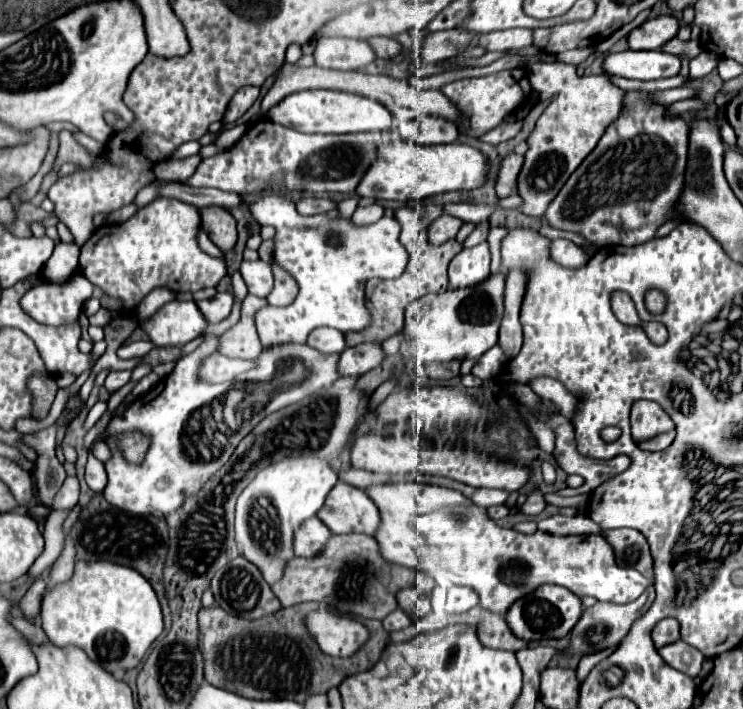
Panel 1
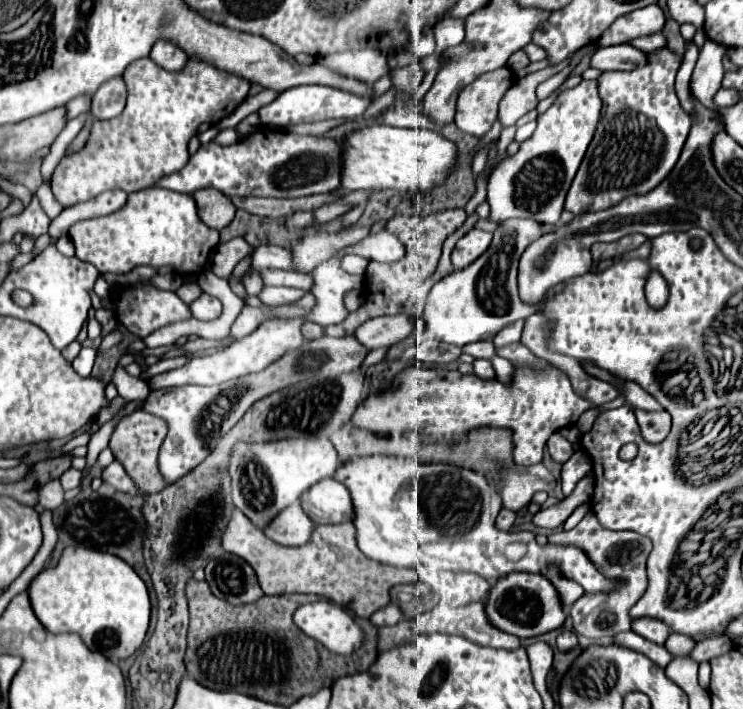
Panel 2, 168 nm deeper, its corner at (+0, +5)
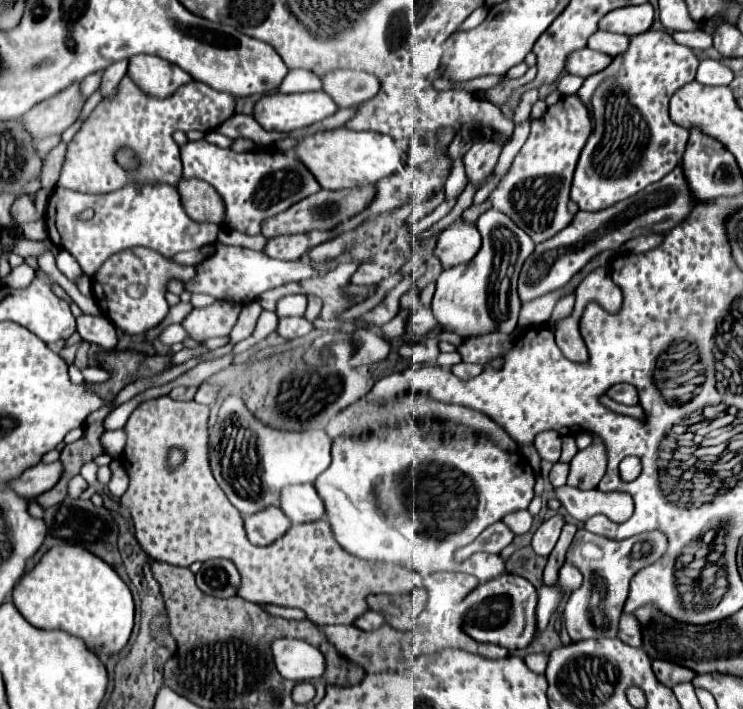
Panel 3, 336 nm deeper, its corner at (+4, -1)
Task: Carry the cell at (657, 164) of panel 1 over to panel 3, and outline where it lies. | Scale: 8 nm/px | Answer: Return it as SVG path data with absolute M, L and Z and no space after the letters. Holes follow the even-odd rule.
M651 29L647 33L631 37L629 49L617 55L607 69L593 77L587 77L587 81L591 79L599 81L591 97L593 131L587 139L587 145L581 151L571 187L571 201L575 201L581 211L601 211L603 207L627 199L645 189L647 185L663 179L681 163L689 131L683 129L681 125L673 125L669 117L669 99L679 87L695 79L697 65L699 59L693 55L689 47L675 43L673 37L665 31Z

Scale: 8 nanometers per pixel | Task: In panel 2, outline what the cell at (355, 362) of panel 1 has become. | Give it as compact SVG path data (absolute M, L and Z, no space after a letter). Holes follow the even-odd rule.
M399 313L389 317L375 317L367 319L357 331L355 337L367 347L367 349L377 349L377 347L387 347L395 345L397 341L409 337L413 333L415 321L409 313Z

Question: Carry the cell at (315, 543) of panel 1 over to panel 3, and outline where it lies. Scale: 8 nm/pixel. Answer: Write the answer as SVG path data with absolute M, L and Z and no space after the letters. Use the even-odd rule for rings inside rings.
M267 507L243 521L247 537L253 545L271 545L293 525L279 507Z

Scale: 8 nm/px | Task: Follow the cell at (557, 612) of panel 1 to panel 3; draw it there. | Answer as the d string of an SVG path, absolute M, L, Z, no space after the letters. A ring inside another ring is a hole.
M511 573L499 575L497 579L479 585L461 601L459 607L463 609L463 631L481 643L495 643L507 649L525 649L537 637L537 599L537 589L527 579Z

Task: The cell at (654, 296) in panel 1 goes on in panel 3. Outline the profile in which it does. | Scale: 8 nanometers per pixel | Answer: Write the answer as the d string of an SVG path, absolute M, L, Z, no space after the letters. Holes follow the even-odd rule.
M487 209L477 219L477 229L483 237L479 253L467 265L451 267L437 277L431 309L445 331L457 333L465 339L493 331L511 335L517 327L521 309L521 301L517 297L517 277L523 261L533 253L535 243L507 215L495 209Z

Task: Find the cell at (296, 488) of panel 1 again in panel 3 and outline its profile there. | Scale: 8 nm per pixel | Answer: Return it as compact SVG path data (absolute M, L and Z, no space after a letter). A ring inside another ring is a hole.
M227 395L219 411L219 419L209 431L209 457L211 457L213 477L217 479L229 501L239 509L241 515L253 515L271 505L279 505L279 493L283 487L313 483L317 475L323 473L331 463L331 439L327 437L325 431L291 433L291 431L269 429L245 409L239 395Z

